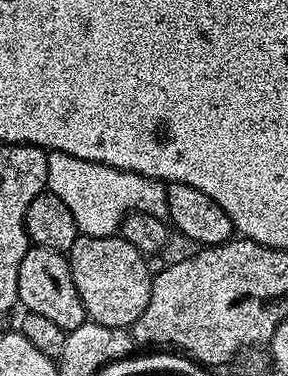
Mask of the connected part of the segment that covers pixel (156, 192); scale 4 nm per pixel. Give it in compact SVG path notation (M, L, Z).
M49 152L45 186L48 192L55 194L55 198L59 198L59 202L63 202L63 206L67 206L67 210L71 210L71 218L75 218L75 226L82 236L103 238L107 234L105 220L117 226L130 212L162 218L169 215L166 185L162 181L119 170L115 166L91 162L87 158L75 158L75 154Z

